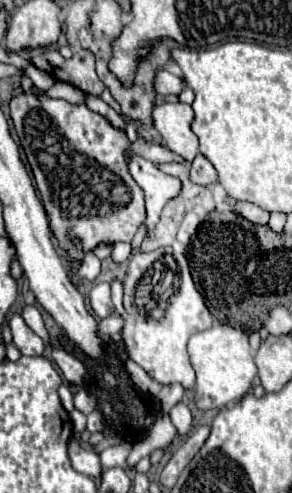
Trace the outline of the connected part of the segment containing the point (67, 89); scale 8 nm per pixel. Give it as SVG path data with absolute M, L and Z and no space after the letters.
M55 81L55 85L49 89L49 91L45 91L49 97L53 95L53 97L61 97L61 99L65 99L65 101L69 101L71 105L83 105L85 103L85 93L81 93L81 89L77 89L77 87L73 87L73 85L69 85L69 83L63 83L63 81Z

